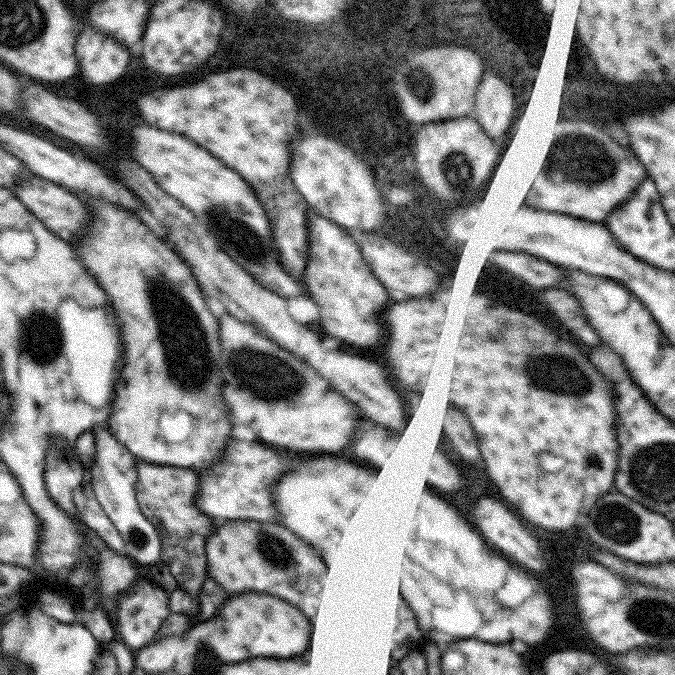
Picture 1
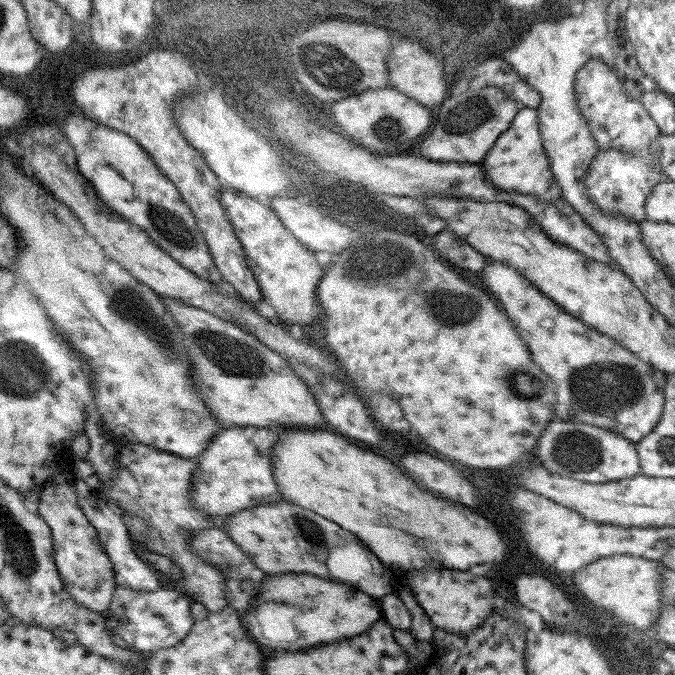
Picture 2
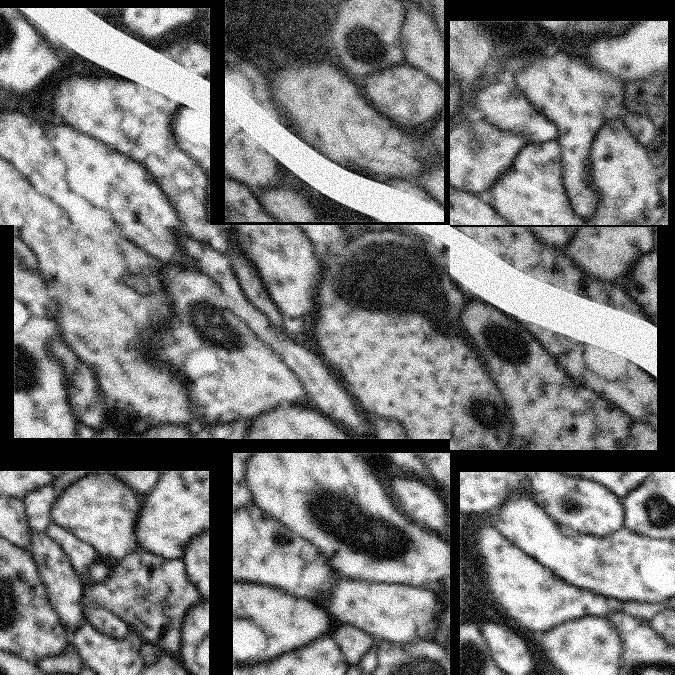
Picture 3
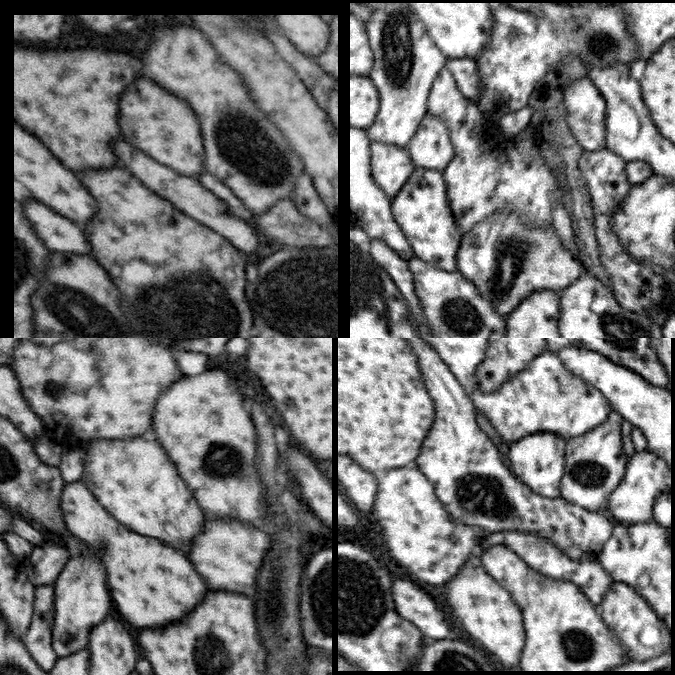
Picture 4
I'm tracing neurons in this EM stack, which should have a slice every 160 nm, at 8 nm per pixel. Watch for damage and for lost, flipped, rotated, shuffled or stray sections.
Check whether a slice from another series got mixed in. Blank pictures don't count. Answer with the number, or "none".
none

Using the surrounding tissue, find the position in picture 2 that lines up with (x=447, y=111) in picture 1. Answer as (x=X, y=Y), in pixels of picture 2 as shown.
(x=371, y=94)

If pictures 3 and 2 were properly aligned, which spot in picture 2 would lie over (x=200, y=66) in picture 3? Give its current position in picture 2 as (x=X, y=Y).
(x=168, y=67)

